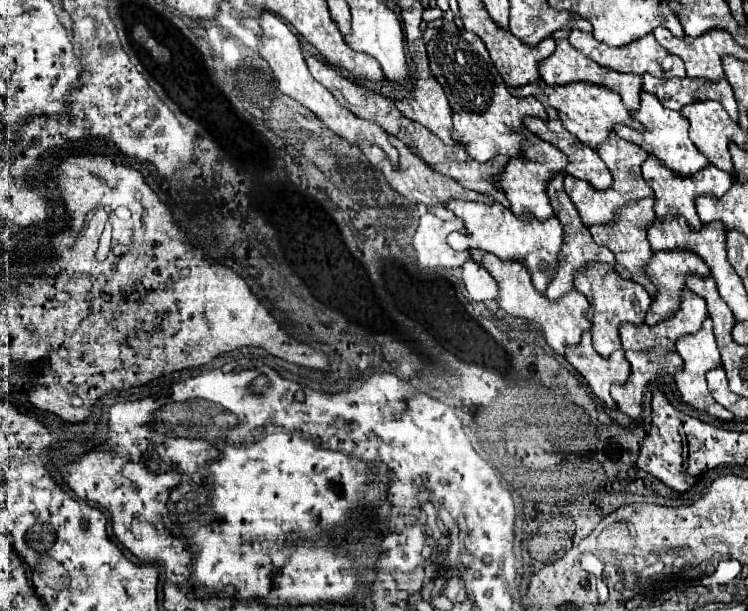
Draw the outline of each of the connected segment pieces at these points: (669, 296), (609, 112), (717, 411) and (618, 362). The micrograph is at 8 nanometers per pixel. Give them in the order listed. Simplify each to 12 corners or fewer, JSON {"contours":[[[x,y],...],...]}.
{"contours":[[[655,253],[647,275],[659,293],[645,323],[681,307],[687,275],[709,277],[693,253]],[[599,85],[547,87],[543,101],[591,149],[615,125],[639,129]],[[711,319],[683,337],[675,377],[681,399],[713,417],[731,419],[707,389],[721,365]],[[583,333],[565,359],[611,411],[611,385],[629,379],[625,353],[603,359]]]}

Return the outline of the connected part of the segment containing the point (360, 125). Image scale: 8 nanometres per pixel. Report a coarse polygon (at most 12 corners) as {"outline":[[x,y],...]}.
{"outline":[[261,15],[261,47],[279,91],[351,145],[399,153],[379,125],[355,117],[309,73],[299,37]]}

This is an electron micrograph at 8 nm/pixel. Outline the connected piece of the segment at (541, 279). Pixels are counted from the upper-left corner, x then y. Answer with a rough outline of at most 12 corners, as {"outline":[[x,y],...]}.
{"outline":[[449,201],[471,248],[519,261],[545,293],[559,269],[563,225],[519,221],[501,203]]}

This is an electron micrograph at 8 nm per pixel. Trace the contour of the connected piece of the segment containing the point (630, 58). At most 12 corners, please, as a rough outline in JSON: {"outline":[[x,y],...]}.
{"outline":[[573,29],[569,43],[617,73],[685,77],[685,65],[649,33],[607,47]]}

